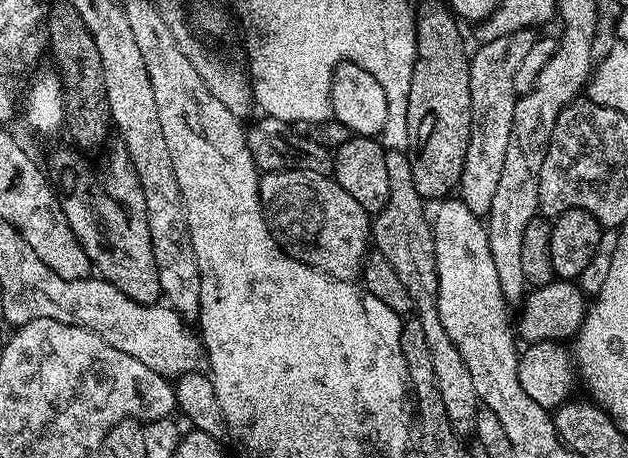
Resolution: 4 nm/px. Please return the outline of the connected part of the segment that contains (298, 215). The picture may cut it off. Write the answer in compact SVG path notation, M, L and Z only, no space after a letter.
M296 168L264 172L259 177L259 201L273 238L294 260L310 264L326 276L338 280L355 282L360 279L363 262L367 259L369 245L373 240L373 220L361 206L361 202L356 202L351 195L345 194L345 190L330 175L322 176L316 172Z

